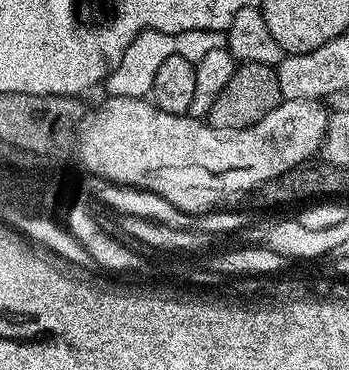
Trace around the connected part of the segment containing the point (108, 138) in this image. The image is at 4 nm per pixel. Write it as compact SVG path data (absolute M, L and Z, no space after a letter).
M111 96L109 101L100 105L91 118L79 128L78 147L79 145L80 156L78 156L78 162L81 167L96 171L101 177L111 177L114 181L123 181L129 185L134 185L139 190L153 191L170 201L171 205L191 213L208 212L219 208L221 205L227 204L224 203L227 199L232 199L235 195L242 194L243 191L255 192L261 183L270 181L275 175L286 173L291 168L298 166L299 163L307 163L313 158L310 154L310 125L304 127L304 107L300 107L300 101L290 101L289 99L281 101L269 115L262 117L262 121L258 121L253 127L238 129L237 131L219 131L218 128L213 127L211 123L203 119L192 119L188 114L166 113L162 109L158 109L155 103L144 97Z

